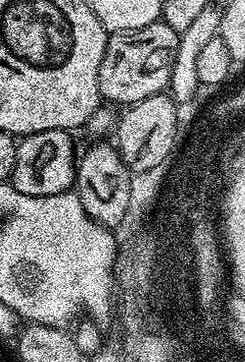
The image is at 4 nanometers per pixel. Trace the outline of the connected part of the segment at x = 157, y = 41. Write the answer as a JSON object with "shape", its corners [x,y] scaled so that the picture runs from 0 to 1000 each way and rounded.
{"shape":[[[653,52],[600,64],[600,75],[445,91],[429,108],[420,163],[404,171],[416,282],[465,279],[478,296],[522,296],[637,257],[678,254],[727,130],[731,97]]]}

